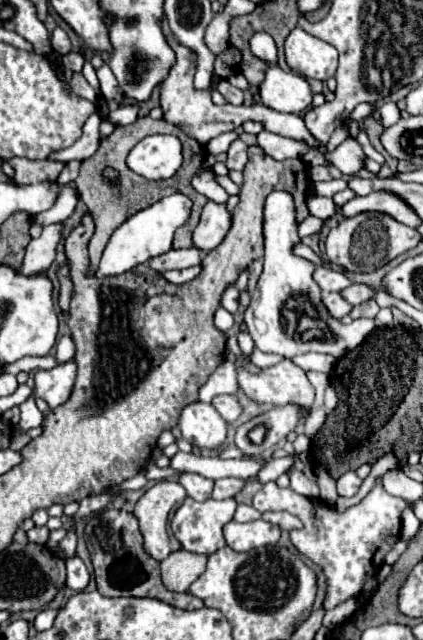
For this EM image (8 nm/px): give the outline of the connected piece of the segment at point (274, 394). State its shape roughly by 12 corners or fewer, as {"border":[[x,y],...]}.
{"border":[[290,360],[250,374],[238,384],[256,402],[306,410],[314,388]]}

